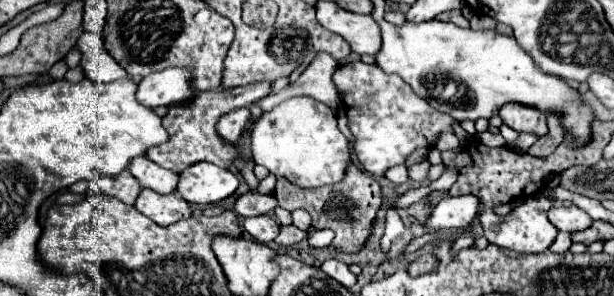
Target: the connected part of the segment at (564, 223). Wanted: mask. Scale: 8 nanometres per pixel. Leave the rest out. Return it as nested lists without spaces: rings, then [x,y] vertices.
[[[568,205],[568,207],[552,207],[548,211],[548,219],[554,227],[558,227],[560,231],[568,231],[568,233],[574,233],[574,231],[584,231],[586,227],[592,225],[592,217],[578,209],[576,205]]]

